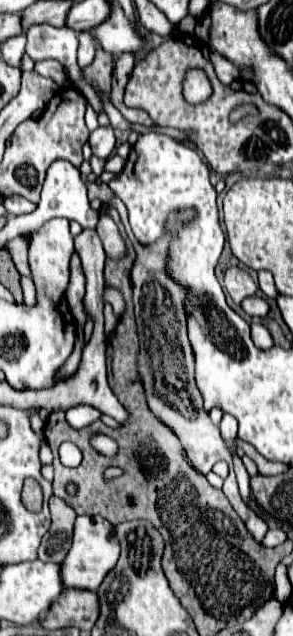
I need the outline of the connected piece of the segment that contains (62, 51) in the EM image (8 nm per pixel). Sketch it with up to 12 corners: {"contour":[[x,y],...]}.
{"contour":[[34,24],[26,54],[58,60],[76,82],[78,34],[72,28]]}

